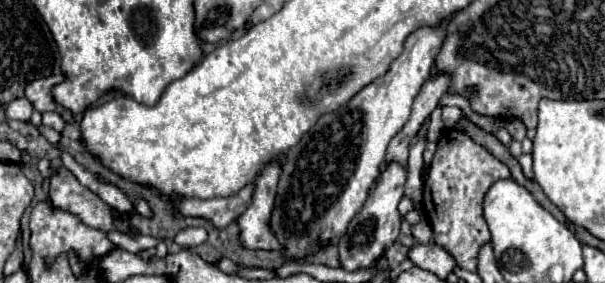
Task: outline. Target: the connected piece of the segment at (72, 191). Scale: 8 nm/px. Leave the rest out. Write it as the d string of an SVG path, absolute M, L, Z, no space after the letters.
M64 166L54 168L50 178L50 200L58 210L78 216L80 222L90 228L106 232L114 228L112 208L90 188L82 186Z

